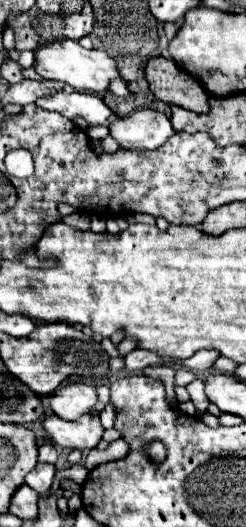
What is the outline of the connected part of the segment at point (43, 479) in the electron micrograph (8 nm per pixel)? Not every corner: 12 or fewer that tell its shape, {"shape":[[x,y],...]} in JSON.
{"shape":[[37,464],[25,478],[35,492],[51,490],[55,478],[53,464]]}

